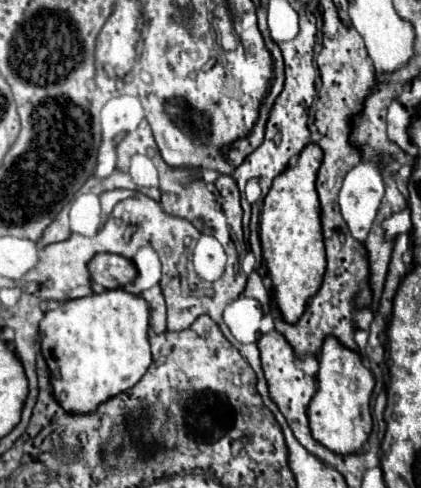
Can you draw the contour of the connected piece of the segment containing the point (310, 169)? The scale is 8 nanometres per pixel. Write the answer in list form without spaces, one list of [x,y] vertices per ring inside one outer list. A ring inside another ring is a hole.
[[[309,143],[297,157],[295,165],[289,165],[273,181],[261,211],[261,249],[267,263],[275,301],[287,323],[295,323],[305,311],[307,301],[319,291],[325,275],[325,245],[321,239],[321,205],[317,199],[315,179],[321,167],[323,151],[317,143]]]

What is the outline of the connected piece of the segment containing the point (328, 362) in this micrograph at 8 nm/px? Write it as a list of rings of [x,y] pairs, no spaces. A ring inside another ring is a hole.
[[[327,337],[319,353],[319,375],[317,393],[313,395],[307,415],[313,439],[337,455],[353,455],[353,451],[363,451],[371,435],[371,411],[369,399],[373,393],[373,375],[365,361],[337,343],[335,337]]]

